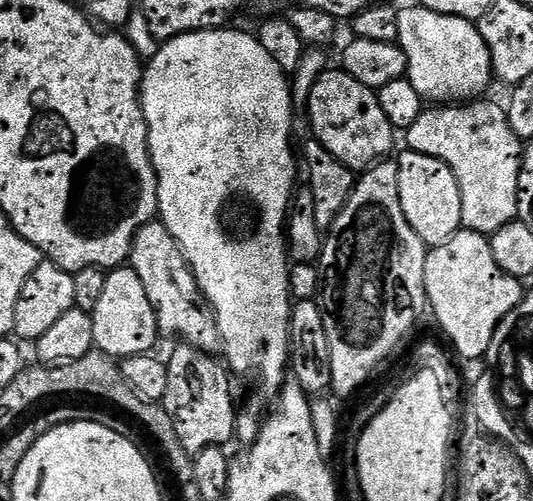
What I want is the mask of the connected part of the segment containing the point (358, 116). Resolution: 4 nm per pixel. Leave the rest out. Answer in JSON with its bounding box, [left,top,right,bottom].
[306,69,394,172]

